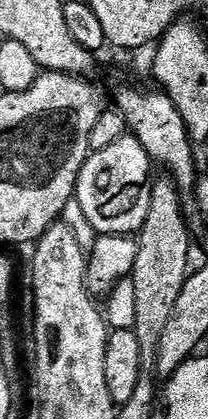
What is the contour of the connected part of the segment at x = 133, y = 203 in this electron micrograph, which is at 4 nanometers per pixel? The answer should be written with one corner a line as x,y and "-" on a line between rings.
127,134
115,146
107,146
107,150
92,153
81,167
77,179
75,199
83,206
83,214
87,214
87,222
91,222
94,233
102,236
133,236
140,233
143,222
147,222
147,210
151,210
151,161
143,145

